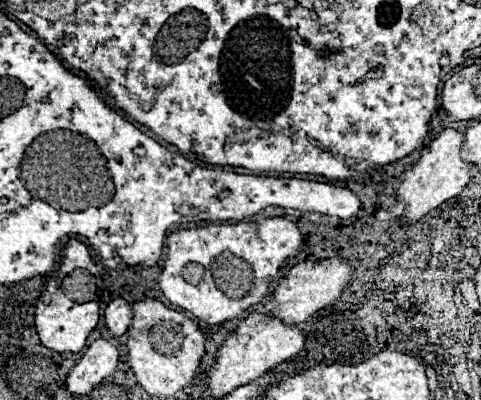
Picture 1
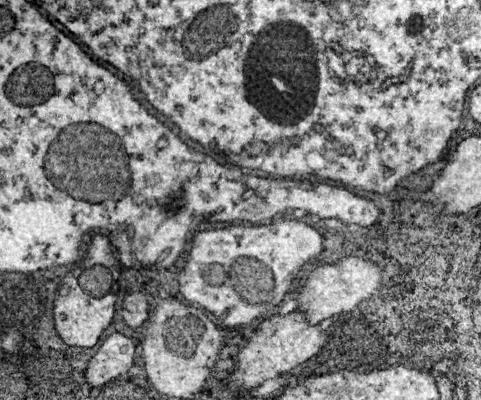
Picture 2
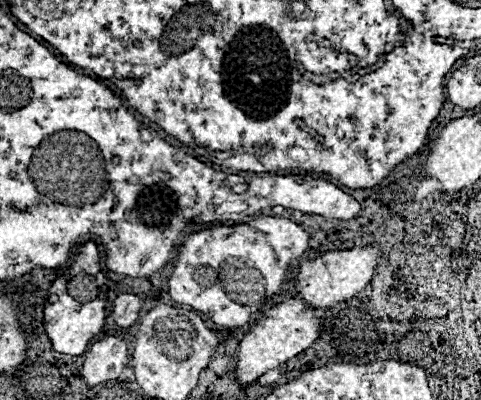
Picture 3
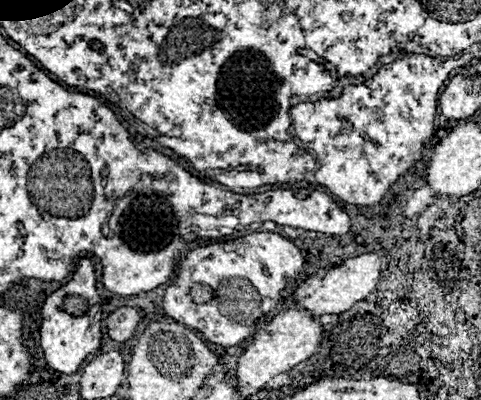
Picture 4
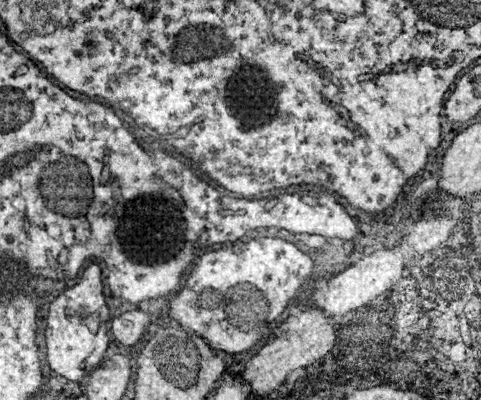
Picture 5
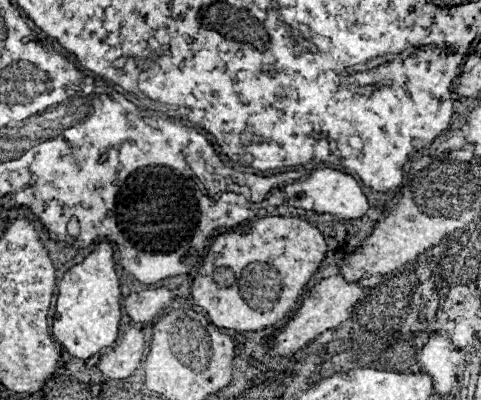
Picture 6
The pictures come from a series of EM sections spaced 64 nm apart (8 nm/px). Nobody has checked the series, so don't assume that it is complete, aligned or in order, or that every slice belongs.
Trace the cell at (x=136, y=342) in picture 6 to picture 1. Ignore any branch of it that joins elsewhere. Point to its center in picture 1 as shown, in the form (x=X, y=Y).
(x=102, y=360)

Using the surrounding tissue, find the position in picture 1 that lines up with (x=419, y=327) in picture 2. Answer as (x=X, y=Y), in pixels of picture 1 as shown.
(x=405, y=317)

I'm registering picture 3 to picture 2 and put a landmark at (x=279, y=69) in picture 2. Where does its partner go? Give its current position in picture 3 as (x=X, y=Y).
(x=254, y=66)

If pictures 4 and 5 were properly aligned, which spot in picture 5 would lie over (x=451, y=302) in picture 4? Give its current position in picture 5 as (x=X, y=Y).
(x=454, y=308)

